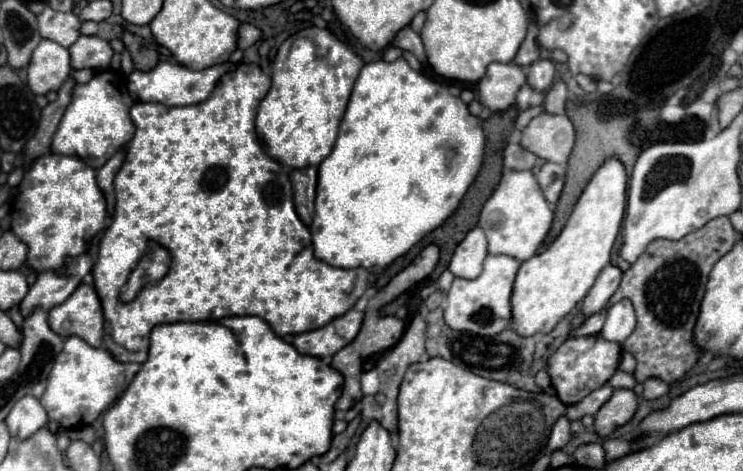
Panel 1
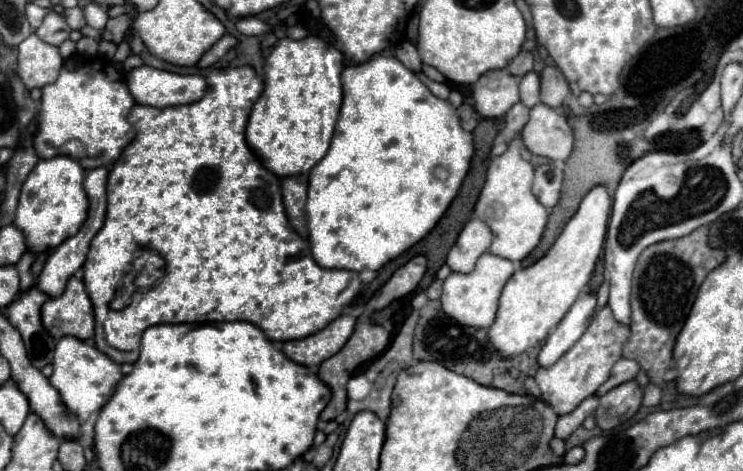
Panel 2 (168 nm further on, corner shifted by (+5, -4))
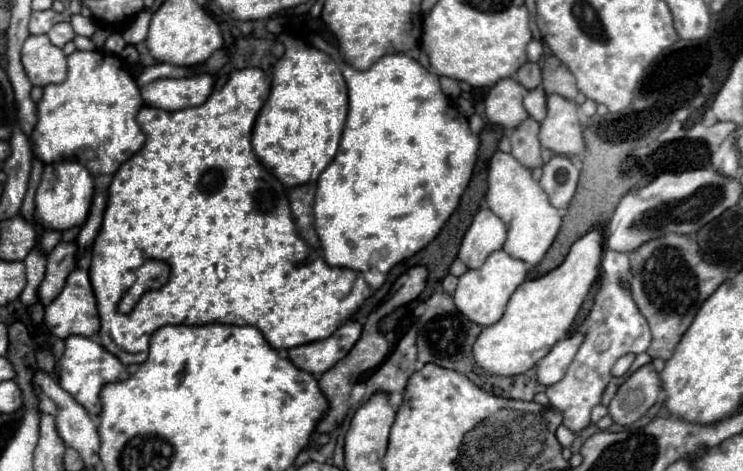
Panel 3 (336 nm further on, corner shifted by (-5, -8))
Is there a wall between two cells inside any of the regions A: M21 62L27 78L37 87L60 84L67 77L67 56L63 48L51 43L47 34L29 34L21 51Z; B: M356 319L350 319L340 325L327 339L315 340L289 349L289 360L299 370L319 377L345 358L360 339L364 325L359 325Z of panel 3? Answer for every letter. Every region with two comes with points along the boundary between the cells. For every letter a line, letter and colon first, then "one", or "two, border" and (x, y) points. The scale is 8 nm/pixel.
A: one
B: one

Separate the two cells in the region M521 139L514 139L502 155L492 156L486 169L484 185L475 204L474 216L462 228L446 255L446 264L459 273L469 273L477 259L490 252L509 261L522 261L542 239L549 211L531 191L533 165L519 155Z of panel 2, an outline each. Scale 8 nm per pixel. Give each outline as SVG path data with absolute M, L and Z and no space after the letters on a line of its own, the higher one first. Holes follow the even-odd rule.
M514 139L502 155L492 156L486 169L484 185L475 204L474 216L489 225L493 239L488 252L509 261L522 261L542 239L549 211L531 191L533 165L519 155L521 139Z
M472 216L457 236L453 247L450 247L446 264L452 271L459 273L473 271L479 256L488 252L492 239L489 225L484 220Z

